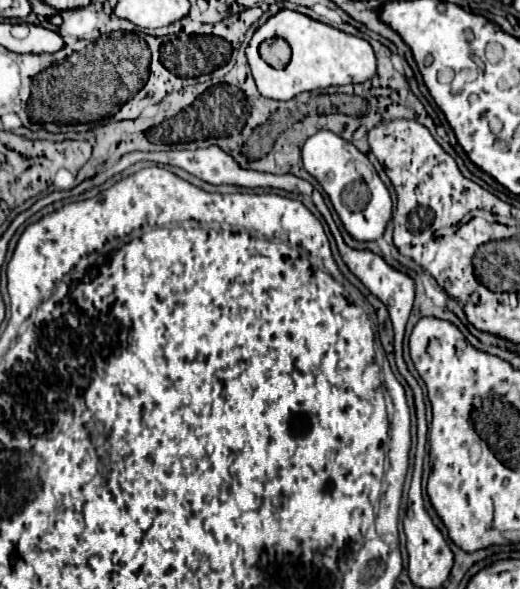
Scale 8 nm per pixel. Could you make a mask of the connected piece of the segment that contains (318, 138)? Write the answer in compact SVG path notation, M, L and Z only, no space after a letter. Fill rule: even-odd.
M321 129L309 137L303 145L303 165L305 169L321 183L323 191L329 195L339 219L351 237L359 241L377 241L381 239L387 221L391 219L391 195L385 183L379 179L375 167L353 143L345 141L333 131ZM351 187L351 201L343 201L345 189Z

